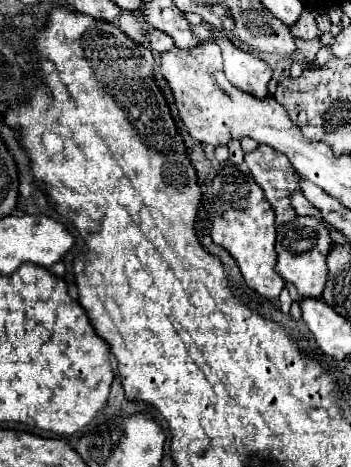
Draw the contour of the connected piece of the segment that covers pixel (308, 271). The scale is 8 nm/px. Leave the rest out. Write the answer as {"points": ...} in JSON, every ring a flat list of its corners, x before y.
{"points":[[296,216,292,222,278,226,276,232,278,232,276,272,284,278,284,282,290,282,296,286,300,298,322,298,326,276,328,276,326,256,330,252,330,246,334,246,330,232,312,216]]}

